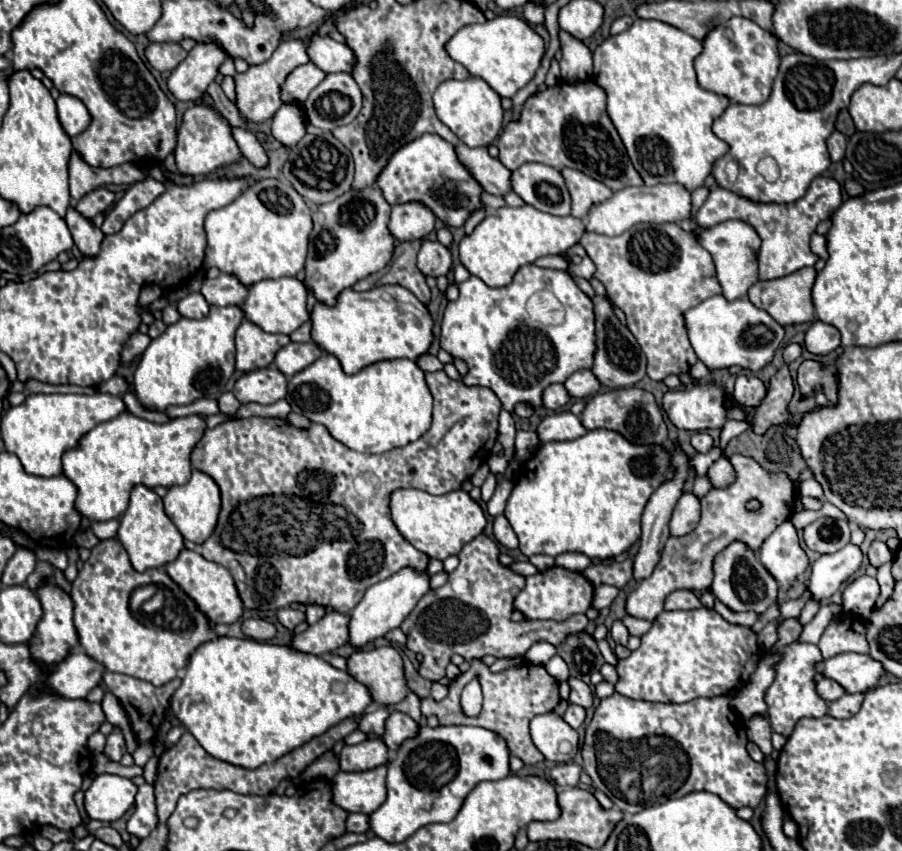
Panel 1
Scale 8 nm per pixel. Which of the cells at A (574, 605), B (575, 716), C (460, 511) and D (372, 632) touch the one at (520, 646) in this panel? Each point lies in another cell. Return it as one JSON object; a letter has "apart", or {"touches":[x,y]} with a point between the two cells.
{"A":{"touches":[555,619]},"B":"apart","C":{"touches":[468,541]},"D":{"touches":[414,607]}}

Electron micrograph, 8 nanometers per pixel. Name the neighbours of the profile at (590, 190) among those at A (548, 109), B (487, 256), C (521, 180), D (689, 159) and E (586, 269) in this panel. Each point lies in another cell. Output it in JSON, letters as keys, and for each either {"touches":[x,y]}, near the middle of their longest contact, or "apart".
{"A":{"touches":[589,176]},"B":{"touches":[576,217]},"C":{"touches":[567,191]},"D":"apart","E":"apart"}

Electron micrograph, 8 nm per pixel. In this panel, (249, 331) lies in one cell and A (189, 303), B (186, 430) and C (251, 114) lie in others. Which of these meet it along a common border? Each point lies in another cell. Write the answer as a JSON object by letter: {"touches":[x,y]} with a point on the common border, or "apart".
{"A":"apart","B":"apart","C":"apart"}

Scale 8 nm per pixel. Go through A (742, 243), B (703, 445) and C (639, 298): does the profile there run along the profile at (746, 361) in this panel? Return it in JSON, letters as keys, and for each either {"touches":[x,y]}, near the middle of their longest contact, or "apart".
{"A":{"touches":[732,300]},"B":"apart","C":{"touches":[684,325]}}

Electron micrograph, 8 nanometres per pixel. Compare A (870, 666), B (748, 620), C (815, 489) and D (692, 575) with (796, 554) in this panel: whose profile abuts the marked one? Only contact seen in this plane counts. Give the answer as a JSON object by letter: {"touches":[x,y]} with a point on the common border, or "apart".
{"A":"apart","B":"apart","C":"apart","D":{"touches":[771,533]}}

